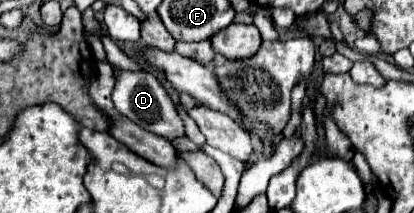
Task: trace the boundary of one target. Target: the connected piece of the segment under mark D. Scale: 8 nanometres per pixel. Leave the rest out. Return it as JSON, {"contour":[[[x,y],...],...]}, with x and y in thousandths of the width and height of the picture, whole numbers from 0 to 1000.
{"contour":[[[275,319],[275,329],[280,329],[280,347],[275,347],[280,404],[271,432],[271,469],[275,469],[275,498],[290,535],[314,554],[333,592],[353,601],[357,620],[372,620],[372,629],[396,638],[406,657],[444,638],[444,582],[425,526],[425,498],[411,469],[406,432],[391,413],[391,394],[377,376],[372,347],[362,347],[362,338],[304,338],[290,319]]]}

